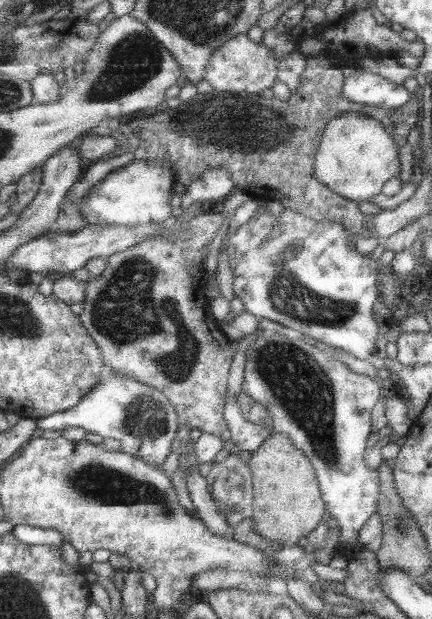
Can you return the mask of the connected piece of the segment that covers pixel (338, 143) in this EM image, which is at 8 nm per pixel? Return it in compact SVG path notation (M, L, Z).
M342 114L339 118L334 118L326 126L321 137L321 144L316 155L315 175L321 183L325 184L330 190L351 200L352 202L367 202L373 200L375 196L383 192L383 186L391 178L399 177L401 162L399 162L399 146L391 134L383 128L381 122L363 118L359 114Z

